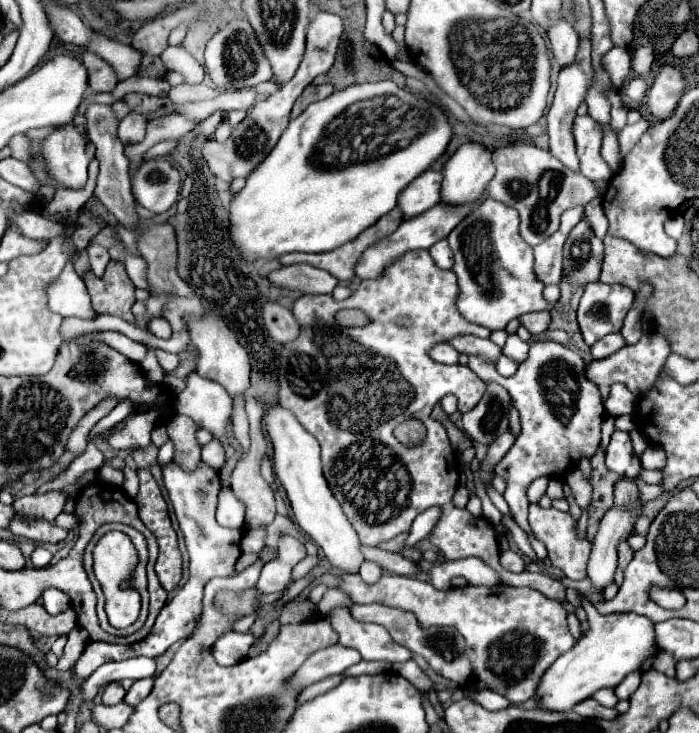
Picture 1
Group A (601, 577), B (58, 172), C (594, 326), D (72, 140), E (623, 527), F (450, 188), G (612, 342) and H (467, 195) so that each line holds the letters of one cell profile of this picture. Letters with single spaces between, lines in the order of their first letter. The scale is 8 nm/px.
A E
B D
C
F H
G

